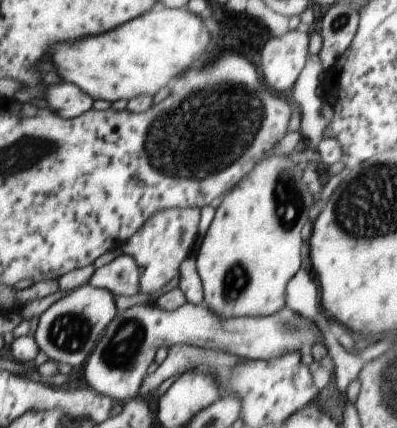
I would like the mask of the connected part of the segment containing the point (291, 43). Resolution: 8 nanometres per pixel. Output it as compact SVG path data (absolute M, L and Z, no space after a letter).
M296 29L280 38L265 38L259 46L260 50L254 52L260 52L257 59L268 88L286 94L308 60L308 36Z

